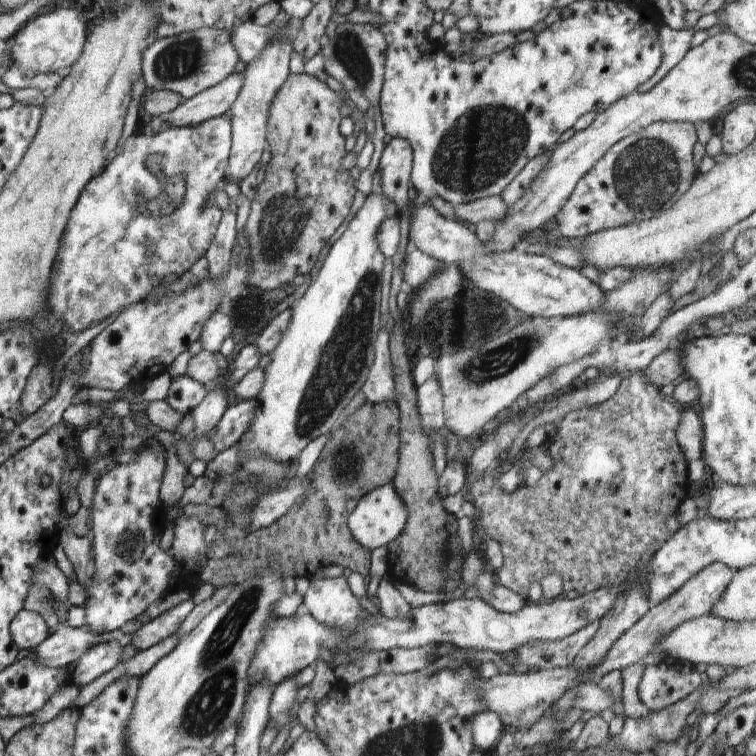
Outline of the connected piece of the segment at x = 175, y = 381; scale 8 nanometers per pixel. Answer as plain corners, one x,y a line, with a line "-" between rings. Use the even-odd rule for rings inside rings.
189,376
172,378
165,400
174,410
186,415
207,395
207,388

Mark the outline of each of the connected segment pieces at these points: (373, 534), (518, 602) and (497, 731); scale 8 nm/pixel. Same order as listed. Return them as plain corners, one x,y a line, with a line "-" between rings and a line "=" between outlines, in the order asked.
392,482
376,487
367,492
348,515
347,527
353,537
367,549
373,551
379,546
391,544
398,540
407,523
407,508
=
486,561
483,566
482,573
477,578
471,592
474,592
478,598
487,602
498,612
515,613
526,606
526,600
523,596
495,581
495,574
=
482,710
471,720
470,730
474,750
487,755
492,752
504,732
503,722
492,711

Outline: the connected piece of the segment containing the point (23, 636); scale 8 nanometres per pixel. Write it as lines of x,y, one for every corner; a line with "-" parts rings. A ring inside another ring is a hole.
22,609
10,621
12,640
20,652
32,652
49,635
49,626
40,614

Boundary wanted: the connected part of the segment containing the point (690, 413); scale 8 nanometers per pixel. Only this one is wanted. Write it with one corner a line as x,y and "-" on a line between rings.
694,406
683,407
676,429
676,440
687,462
700,460
702,452
702,423

